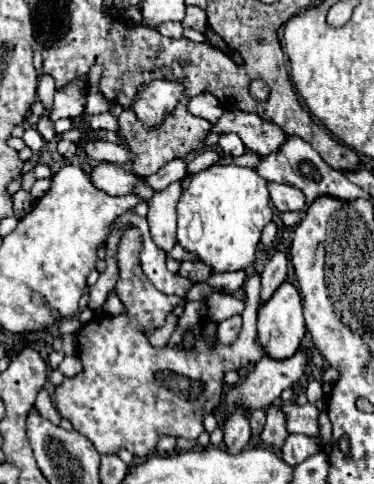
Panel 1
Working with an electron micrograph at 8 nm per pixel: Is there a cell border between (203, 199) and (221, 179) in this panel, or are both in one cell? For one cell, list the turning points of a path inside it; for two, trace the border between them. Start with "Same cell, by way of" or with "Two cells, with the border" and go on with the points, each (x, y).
Same cell, by way of (214, 190)

